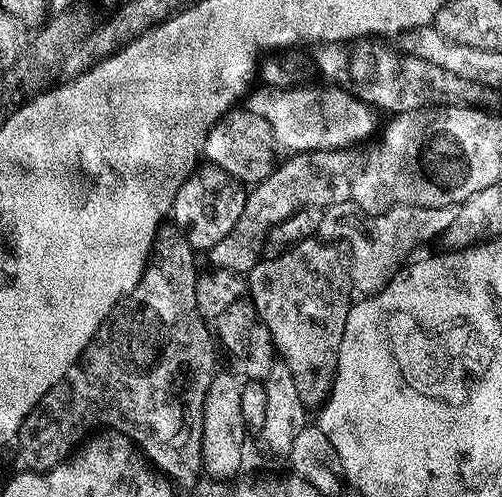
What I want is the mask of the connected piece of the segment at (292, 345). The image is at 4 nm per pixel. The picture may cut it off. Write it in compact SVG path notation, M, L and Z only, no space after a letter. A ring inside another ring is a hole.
M323 238L303 240L294 245L290 250L278 254L278 258L269 260L261 259L246 273L246 292L253 306L256 308L257 321L267 328L275 355L282 359L282 366L290 370L290 378L294 378L294 386L298 390L298 398L302 398L305 409L316 410L328 399L328 393L332 391L332 383L336 377L336 363L338 362L338 346L342 346L342 330L346 330L346 314L352 309L354 303L354 289L352 286L352 262L349 253L339 243L329 242Z

